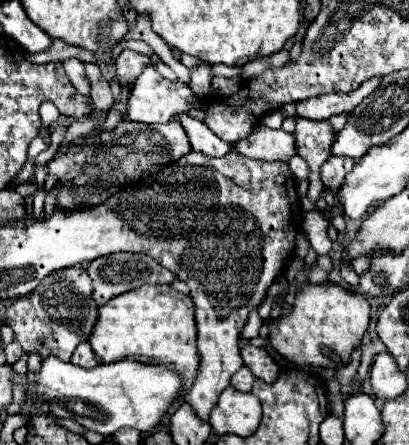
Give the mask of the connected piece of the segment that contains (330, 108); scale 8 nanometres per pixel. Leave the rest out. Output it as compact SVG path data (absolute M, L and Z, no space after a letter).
M379 77L373 81L365 81L365 85L361 85L361 89L357 89L357 93L331 93L331 95L317 95L311 97L309 101L297 103L295 111L297 117L305 117L305 119L313 119L313 121L321 121L321 119L329 119L333 115L345 113L355 109L357 103L363 101L365 95L369 95L377 85L379 85Z

